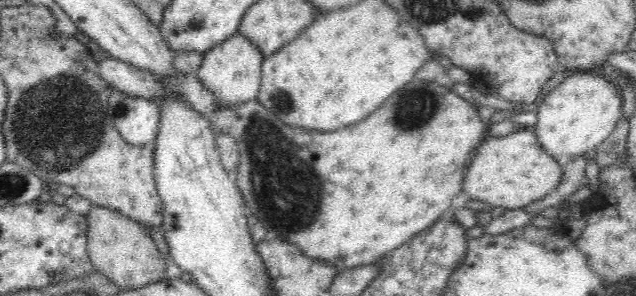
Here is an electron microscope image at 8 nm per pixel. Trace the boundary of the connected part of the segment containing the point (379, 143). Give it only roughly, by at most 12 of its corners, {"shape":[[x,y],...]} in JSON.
{"shape":[[107,56],[110,89],[231,136],[265,239],[337,272],[446,216],[487,137],[414,76],[365,120],[291,127],[195,74]]}

